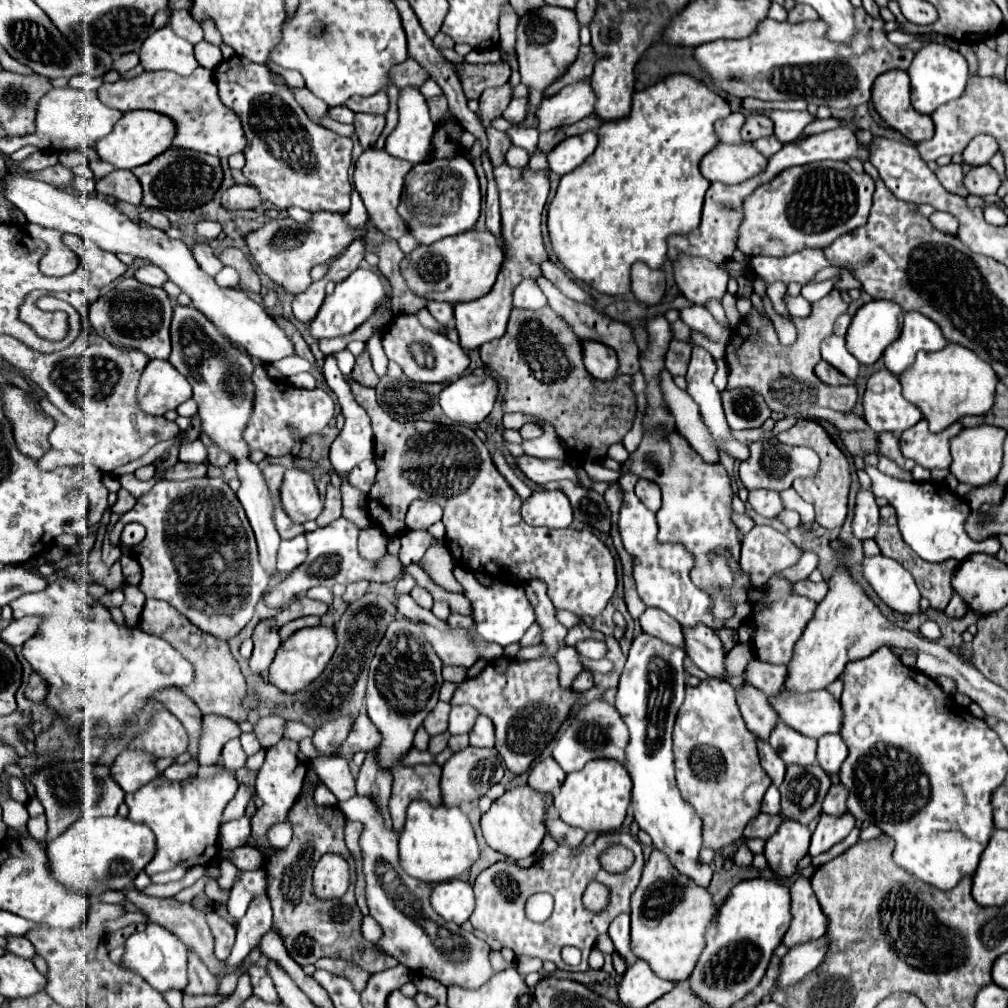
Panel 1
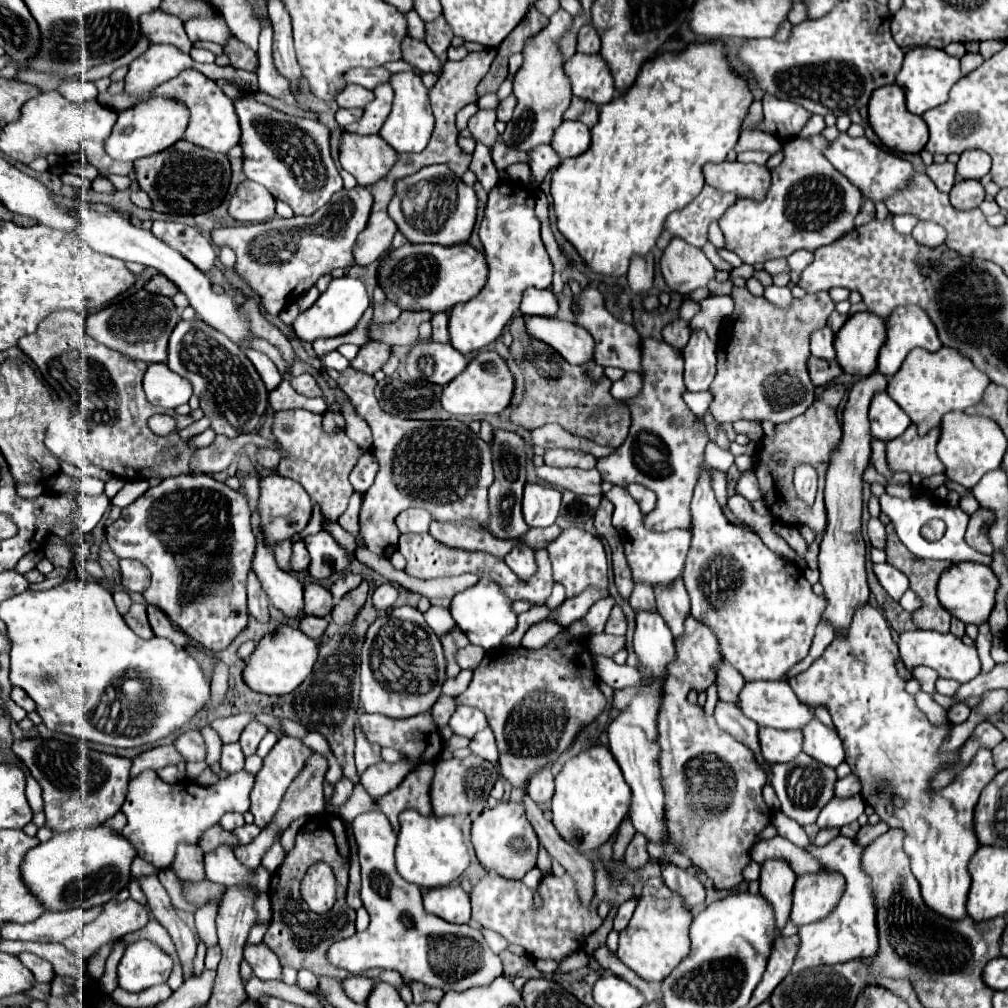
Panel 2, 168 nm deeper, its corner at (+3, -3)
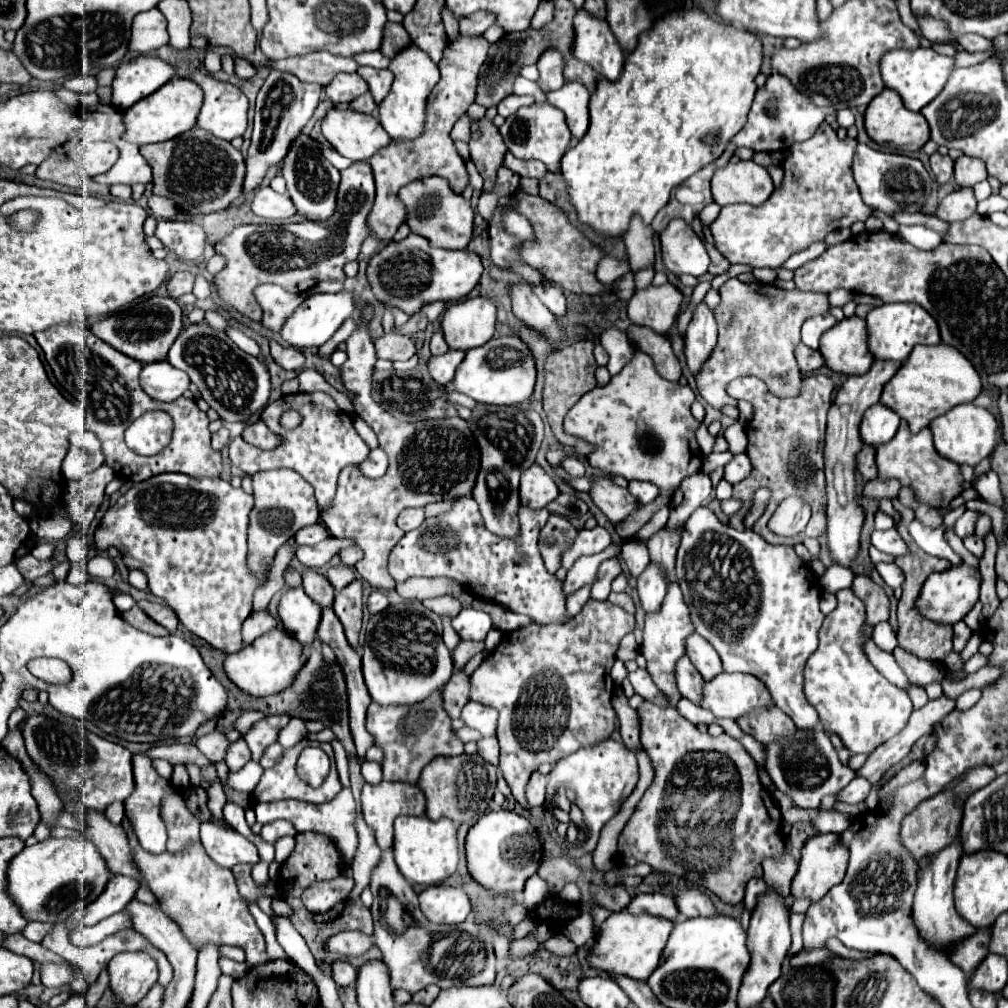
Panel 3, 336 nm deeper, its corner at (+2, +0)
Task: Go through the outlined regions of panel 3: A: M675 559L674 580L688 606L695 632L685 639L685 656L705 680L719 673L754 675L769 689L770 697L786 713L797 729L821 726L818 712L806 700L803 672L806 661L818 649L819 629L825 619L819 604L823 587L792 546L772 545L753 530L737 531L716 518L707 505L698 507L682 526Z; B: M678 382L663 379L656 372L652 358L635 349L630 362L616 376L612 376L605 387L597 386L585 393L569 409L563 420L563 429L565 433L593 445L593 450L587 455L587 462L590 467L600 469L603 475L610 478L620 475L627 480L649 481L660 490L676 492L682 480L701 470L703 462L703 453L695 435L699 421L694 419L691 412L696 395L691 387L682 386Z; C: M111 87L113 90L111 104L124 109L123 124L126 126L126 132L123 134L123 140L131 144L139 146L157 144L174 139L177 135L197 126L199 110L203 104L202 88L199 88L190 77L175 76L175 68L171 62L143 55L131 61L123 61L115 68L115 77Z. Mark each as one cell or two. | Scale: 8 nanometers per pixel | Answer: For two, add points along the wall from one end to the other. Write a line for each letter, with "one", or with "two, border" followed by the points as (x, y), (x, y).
A: two, border (695, 632), (703, 636), (715, 650), (721, 661), (723, 671)
B: one
C: two, border (174, 76), (154, 92), (124, 109)

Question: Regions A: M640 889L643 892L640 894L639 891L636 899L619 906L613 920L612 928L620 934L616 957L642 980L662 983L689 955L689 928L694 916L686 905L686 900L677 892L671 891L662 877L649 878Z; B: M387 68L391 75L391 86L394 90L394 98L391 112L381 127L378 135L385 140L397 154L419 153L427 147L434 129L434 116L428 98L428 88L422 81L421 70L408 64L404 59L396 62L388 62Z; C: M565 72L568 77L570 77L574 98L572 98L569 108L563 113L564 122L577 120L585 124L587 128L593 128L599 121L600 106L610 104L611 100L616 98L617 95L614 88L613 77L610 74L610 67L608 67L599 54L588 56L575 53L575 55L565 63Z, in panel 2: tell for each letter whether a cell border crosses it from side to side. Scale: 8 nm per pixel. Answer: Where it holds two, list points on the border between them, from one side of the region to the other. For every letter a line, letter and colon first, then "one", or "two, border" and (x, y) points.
A: two, border (637, 898), (636, 906), (628, 924), (619, 933)
B: two, border (392, 74), (400, 71), (413, 71), (421, 77)
C: two, border (574, 97), (580, 97), (595, 103), (599, 107)

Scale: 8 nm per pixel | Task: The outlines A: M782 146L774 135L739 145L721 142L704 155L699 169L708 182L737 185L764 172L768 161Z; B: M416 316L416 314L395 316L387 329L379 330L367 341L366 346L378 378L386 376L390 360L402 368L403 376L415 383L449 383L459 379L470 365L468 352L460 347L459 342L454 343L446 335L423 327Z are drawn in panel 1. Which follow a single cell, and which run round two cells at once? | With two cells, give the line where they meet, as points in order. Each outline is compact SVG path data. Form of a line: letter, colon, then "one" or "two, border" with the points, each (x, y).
A: two, border (752, 142), (751, 144), (769, 159)
B: two, border (384, 329), (380, 343), (384, 354), (389, 359)

